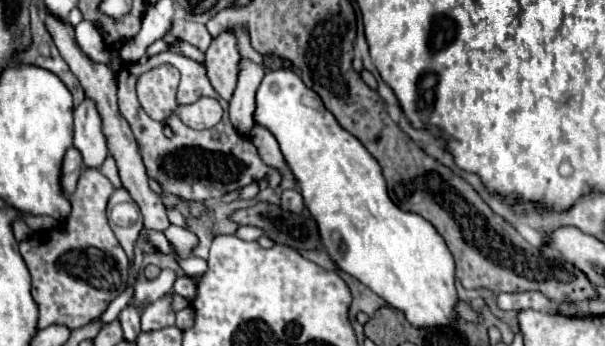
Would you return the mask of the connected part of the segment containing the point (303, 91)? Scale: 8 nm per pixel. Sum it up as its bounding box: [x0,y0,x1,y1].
[256,71,456,327]

